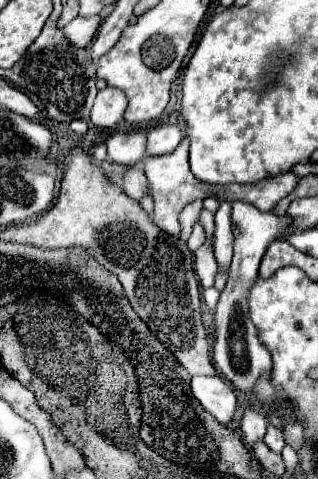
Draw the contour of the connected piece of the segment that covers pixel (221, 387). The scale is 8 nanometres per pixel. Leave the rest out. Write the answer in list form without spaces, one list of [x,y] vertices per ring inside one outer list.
[[[193,376],[191,390],[193,396],[201,402],[201,406],[211,412],[219,424],[231,424],[237,406],[237,396],[221,376]]]

